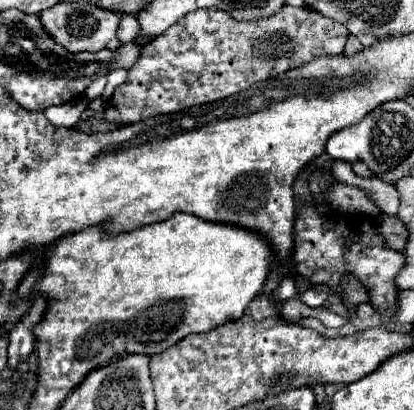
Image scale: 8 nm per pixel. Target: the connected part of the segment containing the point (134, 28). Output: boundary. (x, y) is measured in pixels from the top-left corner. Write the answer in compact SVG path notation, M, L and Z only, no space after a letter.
M121 16L123 24L119 26L119 42L125 44L125 42L131 42L139 32L141 32L141 26L137 22L137 18L133 16Z

